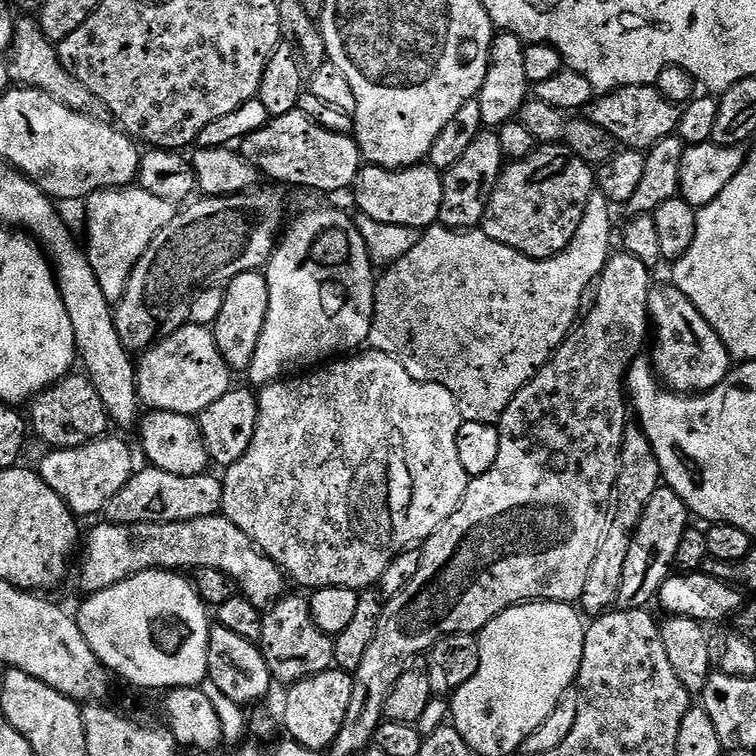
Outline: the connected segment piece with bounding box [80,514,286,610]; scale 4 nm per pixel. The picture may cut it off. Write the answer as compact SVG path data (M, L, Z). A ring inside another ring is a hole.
M223 514L183 520L182 522L103 523L98 525L89 536L87 533L86 543L82 548L84 561L80 564L80 584L85 588L85 593L101 592L126 578L149 572L152 568L163 568L165 570L217 568L222 570L231 580L236 581L237 589L247 600L254 602L254 606L258 609L267 609L285 595L286 573L270 557L264 555L259 548L249 546L248 536L242 534L242 530L238 530L238 526L234 526L234 522L227 520Z

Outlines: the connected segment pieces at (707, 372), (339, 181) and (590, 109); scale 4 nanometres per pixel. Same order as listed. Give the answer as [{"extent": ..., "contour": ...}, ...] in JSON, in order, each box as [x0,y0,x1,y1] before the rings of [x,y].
[{"extent":[648,282,734,394],"contour":[[[665,282],[661,288],[660,285],[653,287],[648,303],[648,315],[651,327],[654,329],[654,340],[656,336],[657,361],[655,360],[655,363],[658,368],[660,363],[659,371],[662,376],[664,371],[663,379],[670,385],[671,391],[681,394],[699,394],[717,388],[719,384],[729,379],[734,361],[726,350],[723,338],[713,330],[710,322],[706,322],[706,318],[702,318],[702,314],[698,314],[698,306],[694,306],[694,302],[690,302],[690,298],[686,298],[686,294],[682,294],[682,290],[678,290],[675,284]]]},{"extent":[239,111,362,192],"contour":[[[294,111],[273,116],[262,130],[254,130],[239,141],[240,155],[269,176],[277,185],[293,184],[296,188],[313,188],[316,192],[340,192],[351,189],[362,167],[360,147],[352,136],[343,136],[315,124],[306,114]]]},{"extent":[586,84,681,150],"contour":[[[635,84],[597,95],[586,109],[590,123],[601,127],[628,150],[647,150],[662,142],[662,138],[677,135],[680,114],[681,109],[650,84]]]}]

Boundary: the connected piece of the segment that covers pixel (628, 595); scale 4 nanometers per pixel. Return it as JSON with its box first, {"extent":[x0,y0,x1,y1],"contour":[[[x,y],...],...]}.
{"extent":[618,486,690,609],"contour":[[[661,486],[654,498],[650,498],[640,525],[633,533],[630,554],[626,556],[626,570],[622,574],[618,601],[620,608],[647,609],[648,603],[651,600],[653,603],[659,597],[662,582],[666,582],[673,575],[678,548],[689,527],[690,509],[682,502],[682,498],[678,498],[678,494],[674,494],[672,488]]]}

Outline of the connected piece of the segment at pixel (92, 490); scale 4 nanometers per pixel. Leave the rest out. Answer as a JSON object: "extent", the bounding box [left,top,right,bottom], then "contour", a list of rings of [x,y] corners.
{"extent":[38,434,132,517],"contour":[[[109,434],[101,439],[77,448],[57,448],[47,453],[49,456],[38,465],[40,477],[68,504],[70,511],[77,517],[92,516],[95,512],[103,513],[108,507],[110,498],[126,486],[132,477],[132,448],[124,440],[119,440],[115,434]]]}

